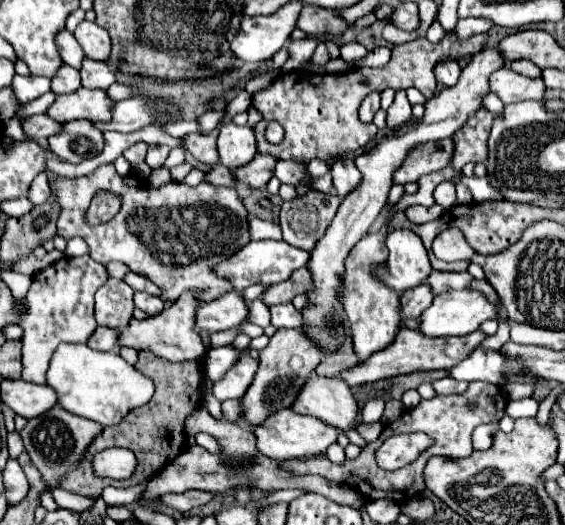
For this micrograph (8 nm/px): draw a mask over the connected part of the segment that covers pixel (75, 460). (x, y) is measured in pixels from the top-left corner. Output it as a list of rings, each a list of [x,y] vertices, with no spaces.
[[[56,405],[50,411],[46,411],[44,415],[36,417],[36,419],[30,419],[26,423],[26,427],[20,431],[20,435],[24,439],[26,453],[30,455],[30,461],[34,463],[34,467],[42,475],[42,481],[50,489],[56,489],[62,483],[64,475],[78,467],[78,463],[82,461],[88,445],[94,441],[96,435],[100,435],[102,429],[104,427],[100,423],[94,423],[94,421],[78,417],[78,415],[70,415],[60,405]]]

